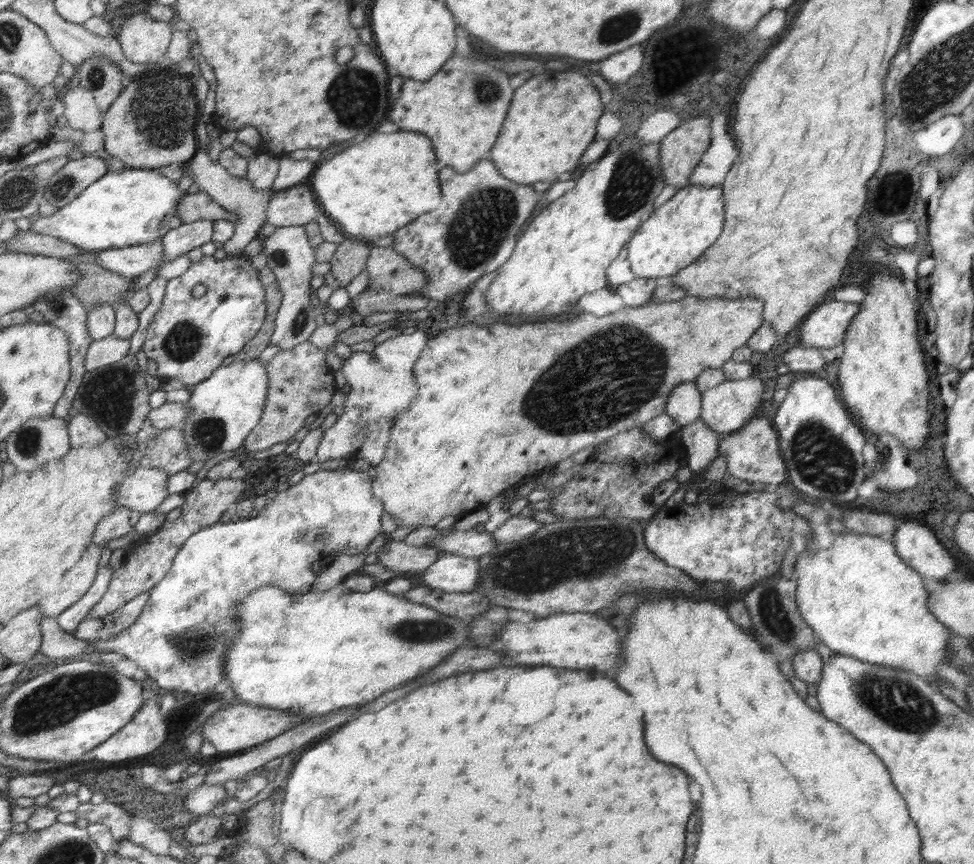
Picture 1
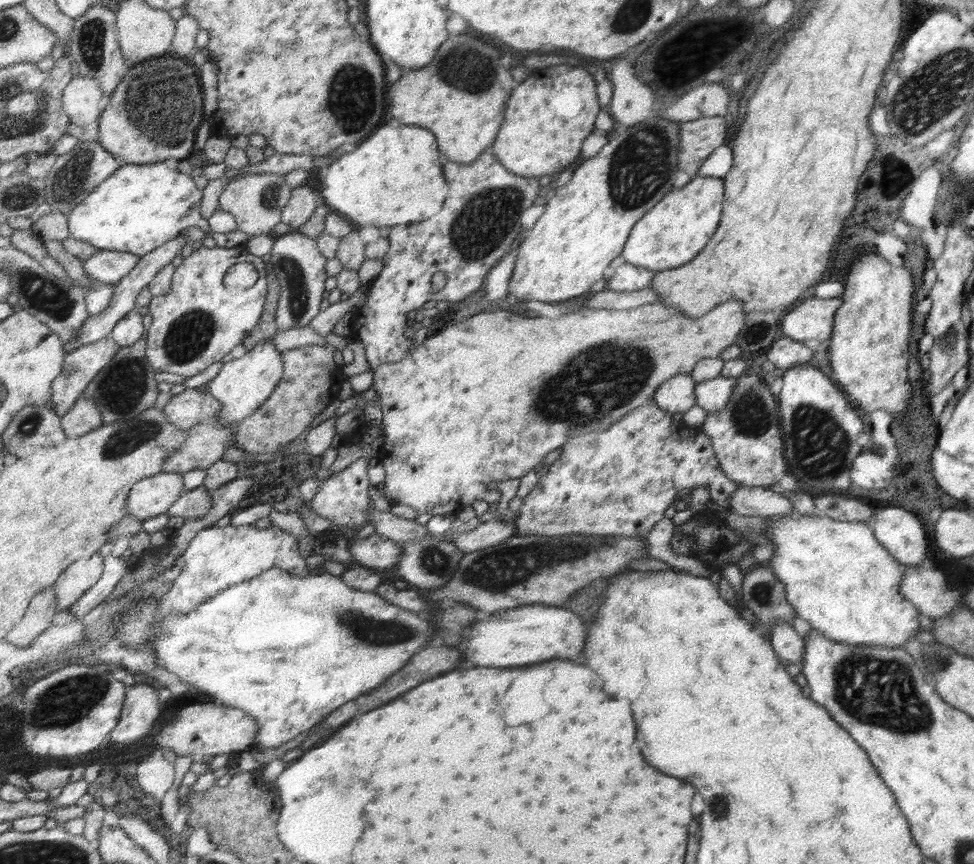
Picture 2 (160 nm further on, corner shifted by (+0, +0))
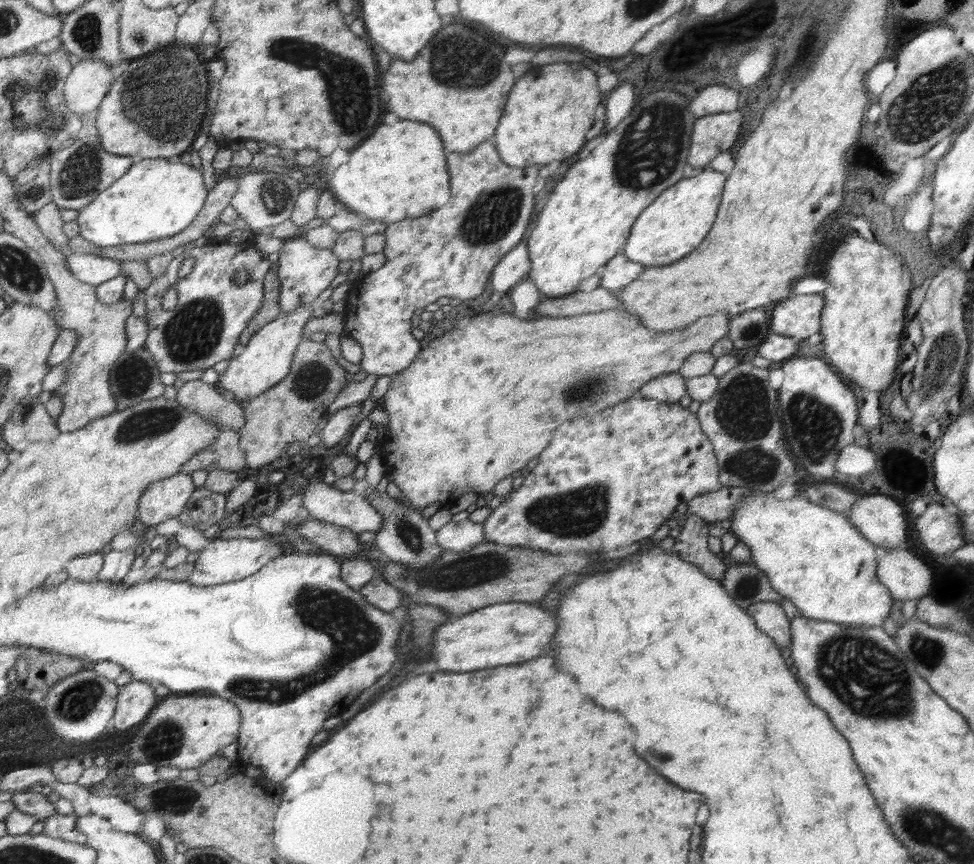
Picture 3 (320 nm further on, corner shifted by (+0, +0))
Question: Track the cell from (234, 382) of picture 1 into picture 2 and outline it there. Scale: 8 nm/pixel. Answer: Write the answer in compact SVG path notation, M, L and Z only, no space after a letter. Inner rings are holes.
M272 339L257 342L242 357L224 363L218 375L203 387L206 393L222 403L214 421L235 432L271 396L282 380L283 372L283 353L279 352Z

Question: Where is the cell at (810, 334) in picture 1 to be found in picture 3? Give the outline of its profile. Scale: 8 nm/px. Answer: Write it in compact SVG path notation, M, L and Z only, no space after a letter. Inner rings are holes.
M803 294L786 297L771 305L771 332L804 340L821 330L822 294Z

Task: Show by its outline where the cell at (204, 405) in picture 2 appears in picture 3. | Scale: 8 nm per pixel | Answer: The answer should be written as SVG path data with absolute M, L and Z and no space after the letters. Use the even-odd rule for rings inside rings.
M197 379L184 382L177 391L175 399L180 408L187 408L214 421L222 431L238 432L246 424L244 404L228 398L216 385Z

